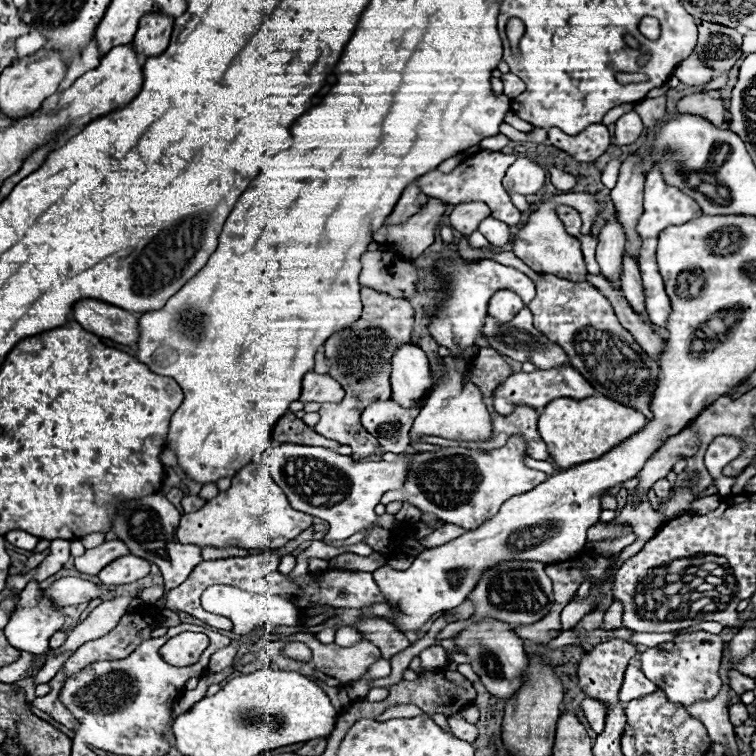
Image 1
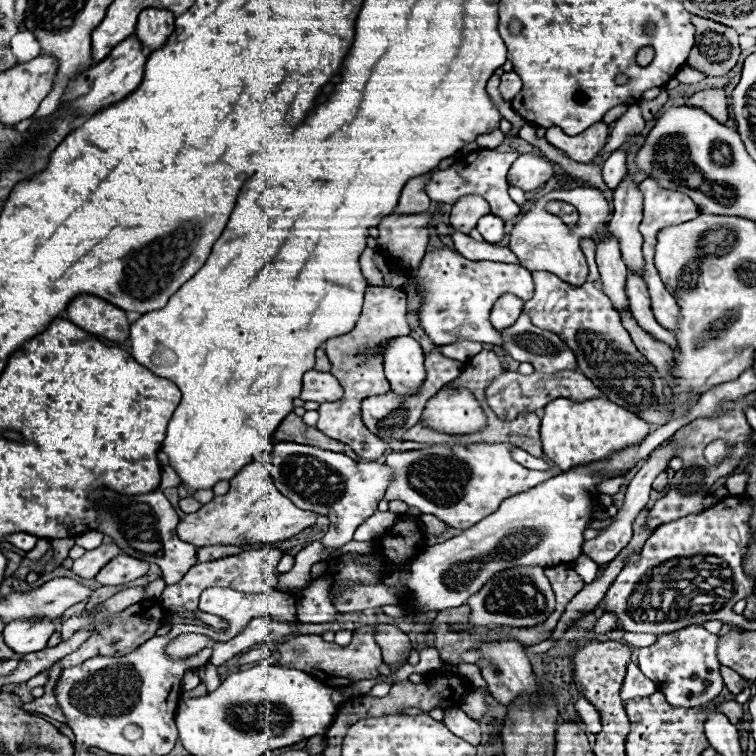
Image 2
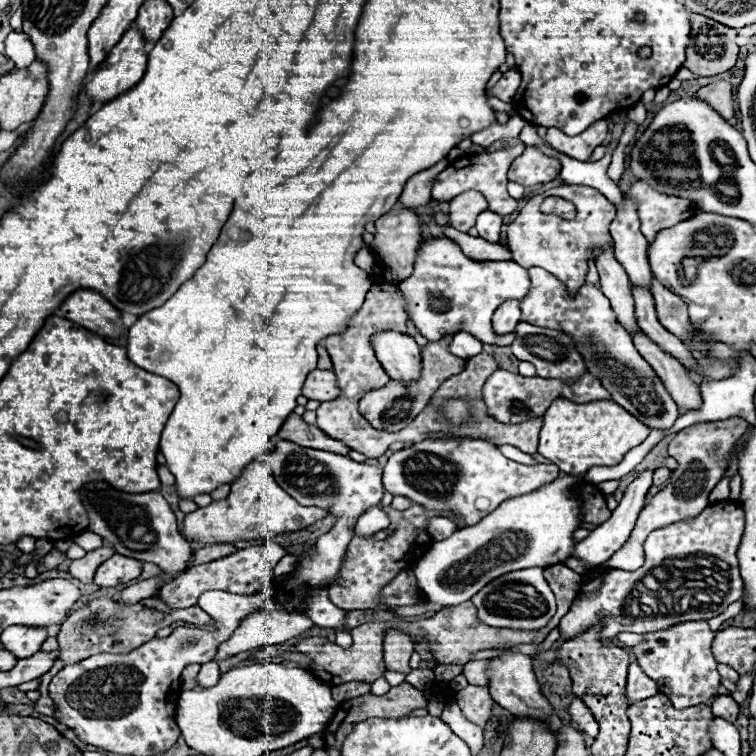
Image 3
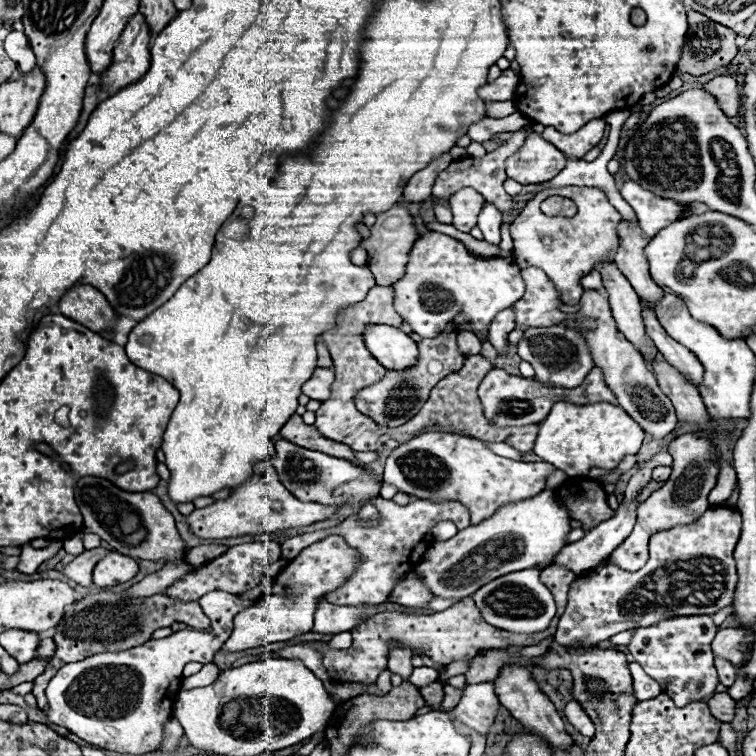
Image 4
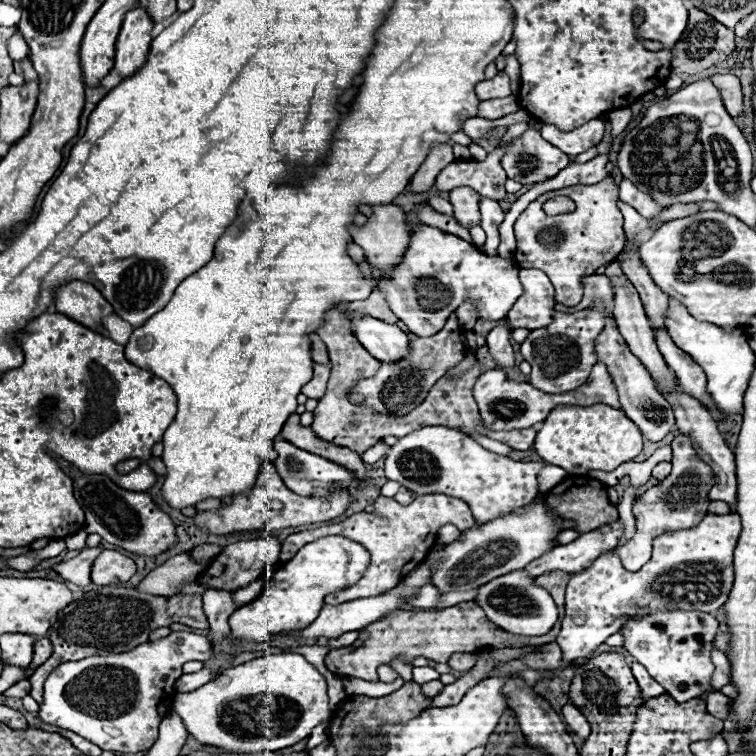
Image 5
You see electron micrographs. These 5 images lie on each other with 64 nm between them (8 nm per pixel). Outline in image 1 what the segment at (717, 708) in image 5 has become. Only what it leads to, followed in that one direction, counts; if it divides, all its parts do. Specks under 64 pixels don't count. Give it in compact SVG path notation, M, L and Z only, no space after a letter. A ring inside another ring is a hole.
M738 702L738 704L732 704L732 706L728 708L728 714L730 714L730 722L732 722L734 726L740 726L740 724L748 718L748 708Z

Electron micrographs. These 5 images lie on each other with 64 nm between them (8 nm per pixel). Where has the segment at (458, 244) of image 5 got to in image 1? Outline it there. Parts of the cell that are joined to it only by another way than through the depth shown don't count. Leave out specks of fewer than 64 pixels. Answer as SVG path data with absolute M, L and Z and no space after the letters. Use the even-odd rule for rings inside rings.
M436 260L432 268L436 270L438 280L442 282L440 290L442 290L444 298L436 304L436 308L430 316L428 330L438 344L442 344L454 352L460 352L460 348L472 346L476 342L476 338L480 336L480 332L484 328L486 316L488 316L488 302L498 290L506 288L506 290L516 292L522 298L524 305L527 305L536 294L534 282L526 274L522 274L520 270L516 270L512 266L498 264L494 260L480 260L480 262L472 262L472 264L464 264L464 262L456 262L456 260Z

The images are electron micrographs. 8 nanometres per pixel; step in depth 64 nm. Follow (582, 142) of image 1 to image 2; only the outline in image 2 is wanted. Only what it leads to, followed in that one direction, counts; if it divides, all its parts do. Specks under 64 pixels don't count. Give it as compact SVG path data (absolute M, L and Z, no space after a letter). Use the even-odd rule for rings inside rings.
M604 122L592 124L578 136L566 136L556 126L546 130L546 140L578 162L592 162L598 150L606 144L606 138L608 138L608 126Z

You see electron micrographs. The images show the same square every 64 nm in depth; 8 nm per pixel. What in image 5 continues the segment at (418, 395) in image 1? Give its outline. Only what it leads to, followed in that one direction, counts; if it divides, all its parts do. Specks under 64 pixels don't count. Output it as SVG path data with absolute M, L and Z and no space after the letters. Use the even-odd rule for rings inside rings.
M350 316L352 332L358 342L380 362L386 360L400 360L406 356L408 336L394 324L386 324L372 316Z

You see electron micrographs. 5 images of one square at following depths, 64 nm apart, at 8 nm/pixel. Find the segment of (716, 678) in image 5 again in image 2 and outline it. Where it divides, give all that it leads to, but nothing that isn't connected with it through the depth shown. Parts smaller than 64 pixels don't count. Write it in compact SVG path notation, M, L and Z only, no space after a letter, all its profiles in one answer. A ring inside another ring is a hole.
M722 666L722 668L720 668L720 674L722 674L722 680L724 680L724 686L726 686L732 694L738 694L742 688L752 686L750 680L744 680L742 676L738 676L738 674L736 674L732 668L728 668L728 666Z

